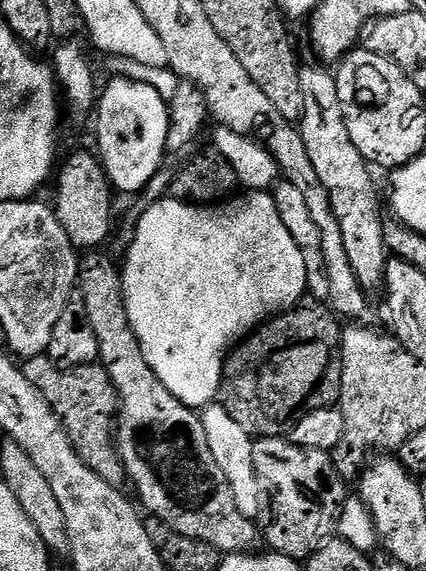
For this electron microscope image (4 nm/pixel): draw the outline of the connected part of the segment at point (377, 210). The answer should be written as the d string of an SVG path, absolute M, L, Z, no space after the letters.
M302 68L299 84L303 87L303 115L299 122L299 132L307 147L307 156L311 158L311 167L315 167L315 175L319 175L319 183L329 196L331 211L339 223L339 231L343 231L343 248L347 250L347 259L351 259L351 271L355 271L355 279L359 279L366 291L380 290L385 284L385 263L387 250L385 247L386 222L381 221L381 205L377 202L377 189L373 186L371 166L363 155L359 155L359 147L351 143L351 135L347 135L347 123L343 119L343 103L339 103L337 78L325 69Z

